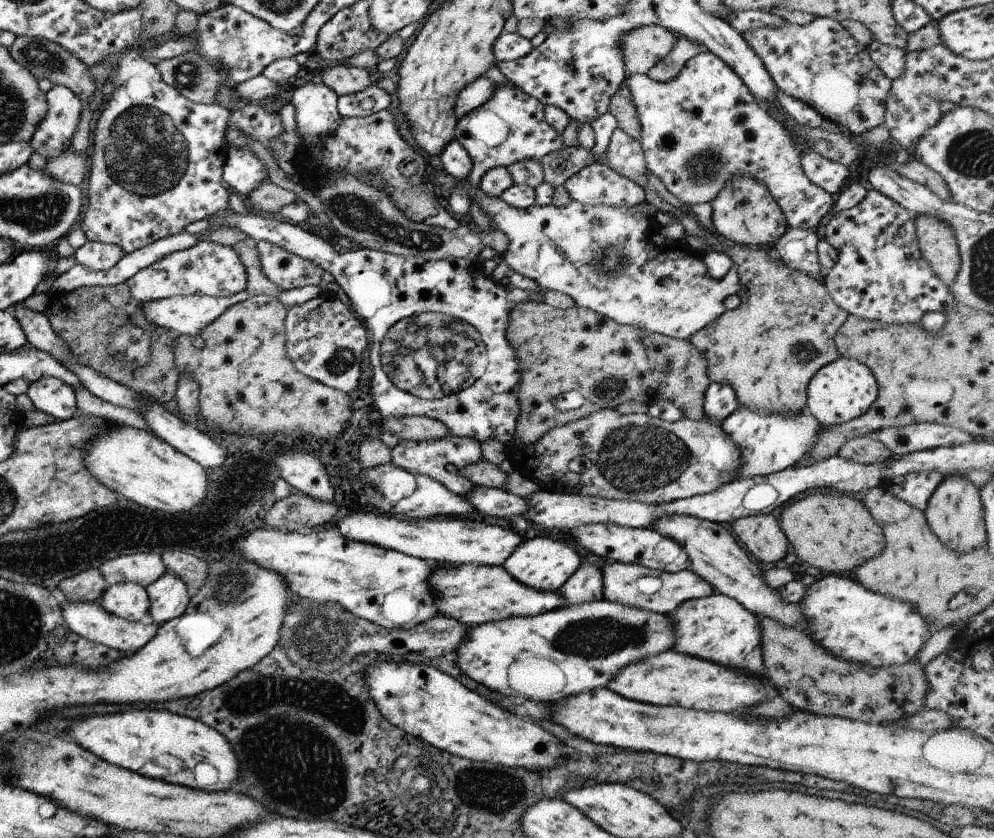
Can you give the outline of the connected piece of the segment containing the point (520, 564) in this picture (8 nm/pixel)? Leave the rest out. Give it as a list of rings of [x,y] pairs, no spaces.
[[[543,535],[533,539],[527,536],[524,542],[519,544],[519,548],[506,559],[503,567],[510,576],[513,576],[524,586],[529,586],[534,590],[554,592],[578,570],[586,557],[579,548],[564,544],[560,540],[552,540],[552,538],[546,538]]]

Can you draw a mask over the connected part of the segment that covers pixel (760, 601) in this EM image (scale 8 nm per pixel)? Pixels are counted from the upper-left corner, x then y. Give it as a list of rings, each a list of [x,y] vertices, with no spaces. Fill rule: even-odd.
[[[679,514],[658,517],[651,528],[662,536],[674,539],[685,550],[690,559],[690,570],[705,580],[714,590],[737,600],[744,608],[758,617],[768,617],[799,631],[806,632],[807,622],[798,603],[782,600],[776,589],[771,589],[763,581],[762,571],[748,558],[748,554],[736,544],[732,533],[720,523],[693,516]]]

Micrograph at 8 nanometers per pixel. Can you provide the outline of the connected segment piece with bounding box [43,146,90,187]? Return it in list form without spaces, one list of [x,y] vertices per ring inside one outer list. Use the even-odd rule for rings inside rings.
[[[70,146],[59,157],[50,159],[43,171],[54,180],[78,187],[79,184],[82,184],[82,180],[86,179],[89,166],[88,156],[78,155]]]

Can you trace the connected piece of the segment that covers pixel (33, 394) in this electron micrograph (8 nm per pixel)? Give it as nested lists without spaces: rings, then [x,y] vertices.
[[[46,377],[29,384],[26,394],[36,412],[49,420],[65,421],[76,416],[75,391],[62,379]]]

